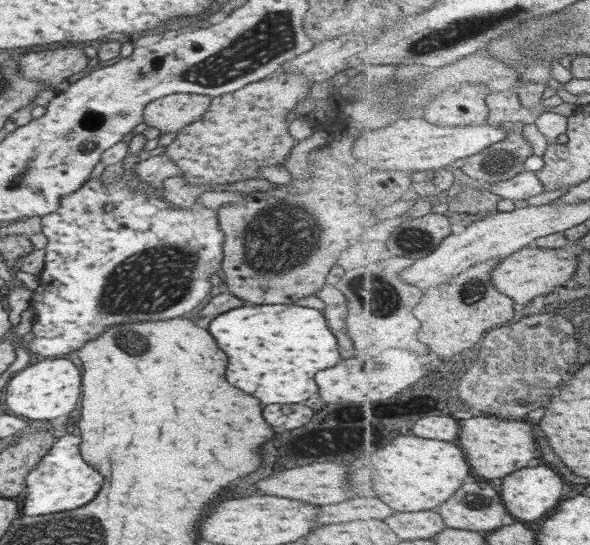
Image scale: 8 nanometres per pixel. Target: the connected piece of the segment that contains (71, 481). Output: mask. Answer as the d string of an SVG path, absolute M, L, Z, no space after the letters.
M73 434L61 436L49 448L24 480L25 494L18 499L25 516L44 516L79 509L90 502L102 485L102 476L79 453L81 439Z

